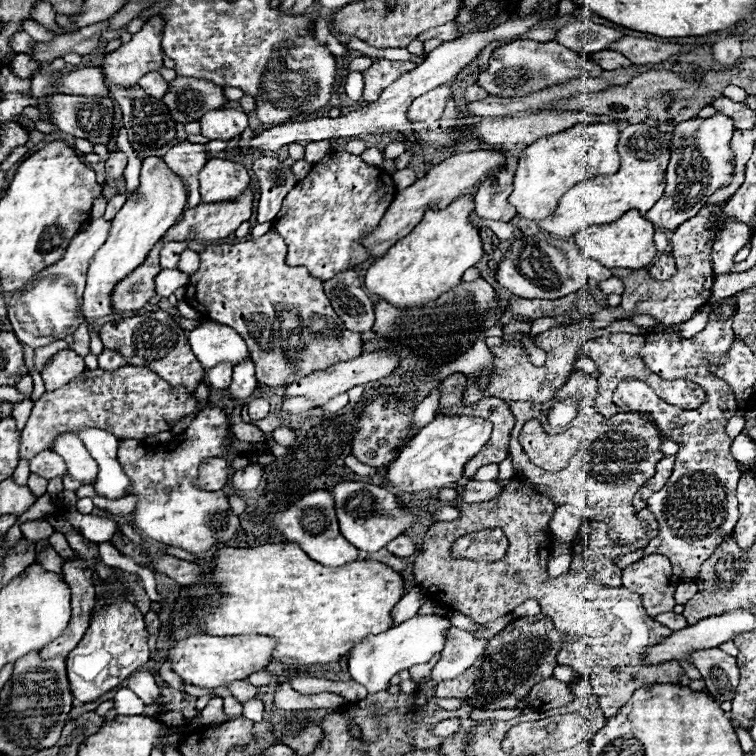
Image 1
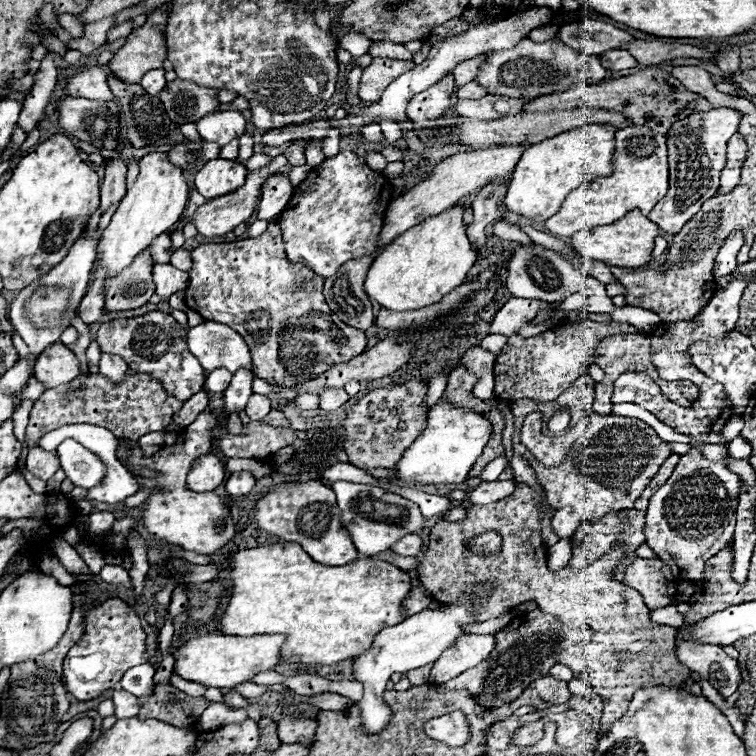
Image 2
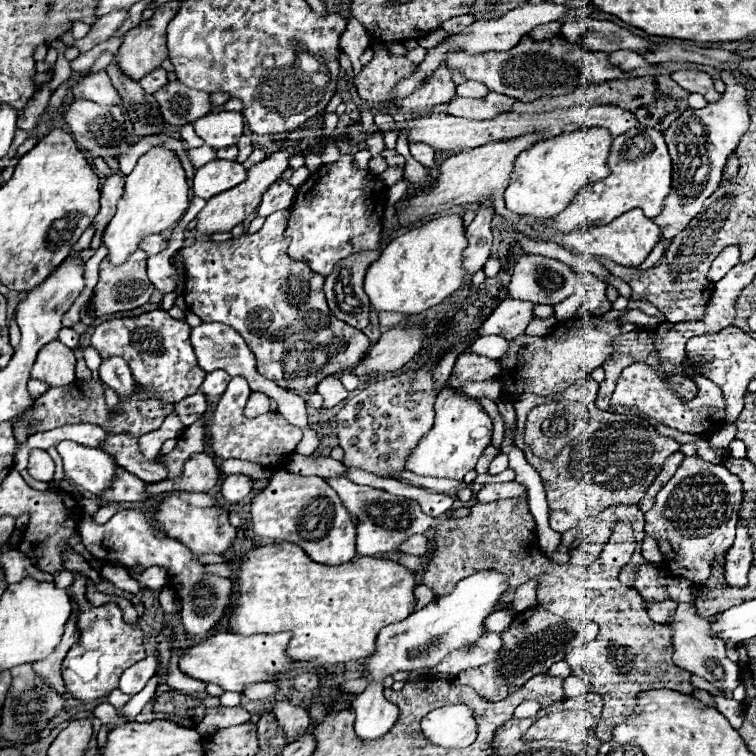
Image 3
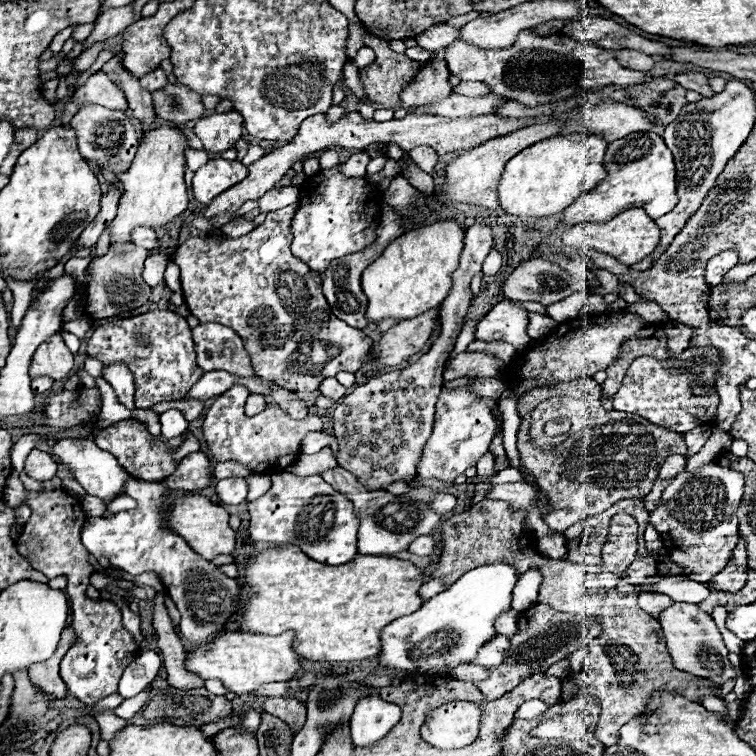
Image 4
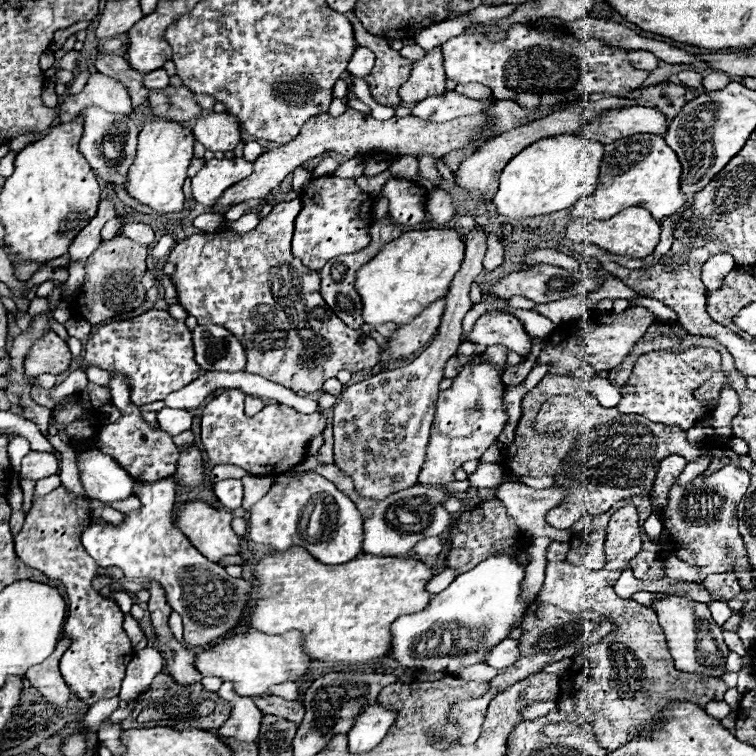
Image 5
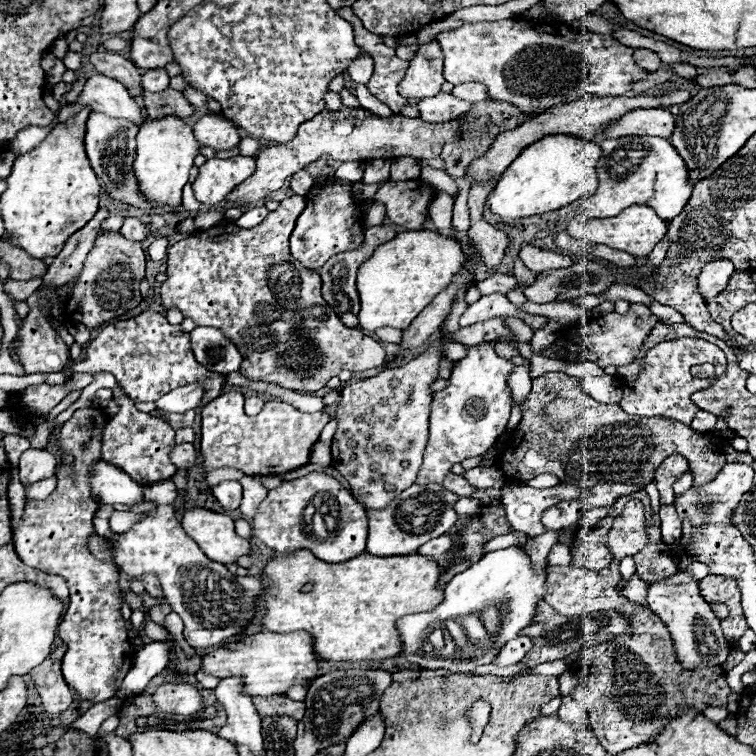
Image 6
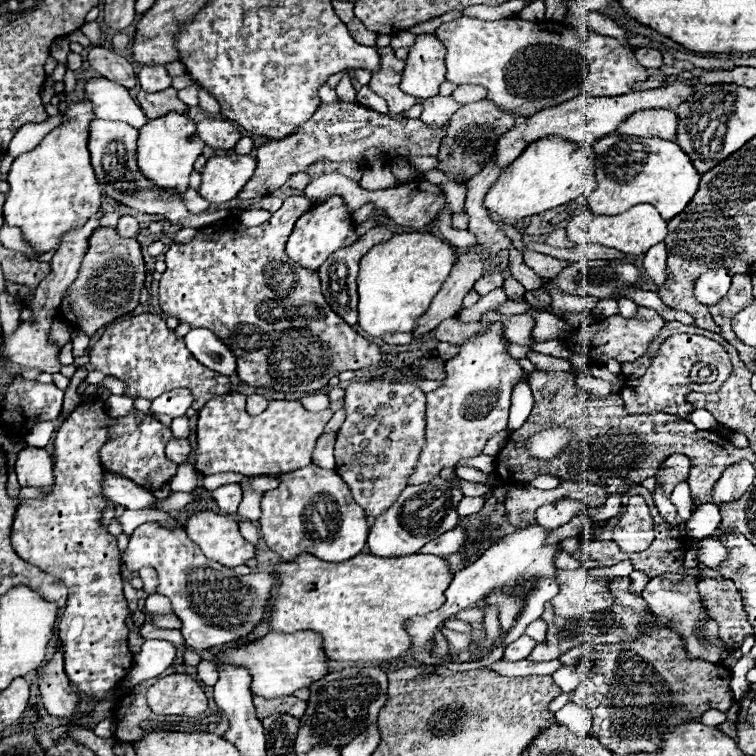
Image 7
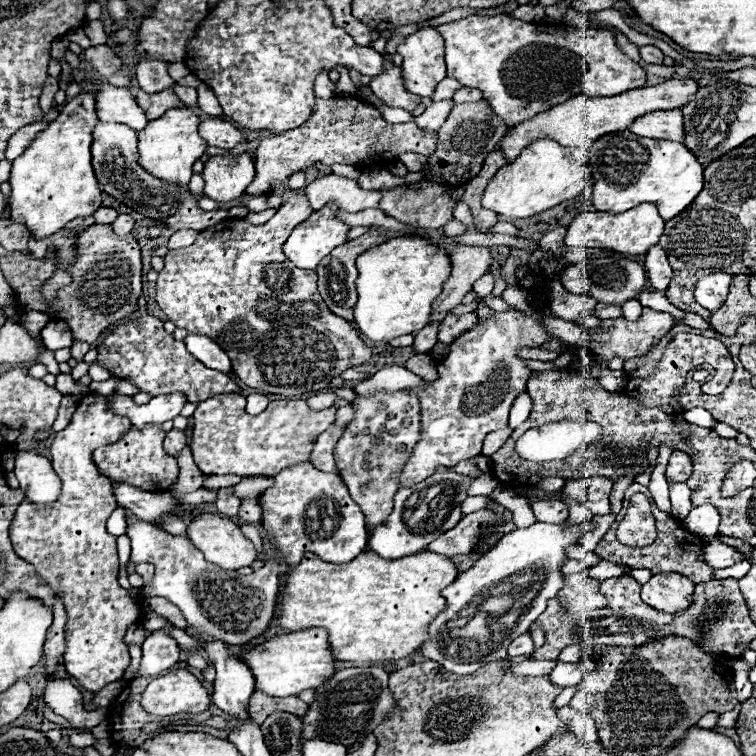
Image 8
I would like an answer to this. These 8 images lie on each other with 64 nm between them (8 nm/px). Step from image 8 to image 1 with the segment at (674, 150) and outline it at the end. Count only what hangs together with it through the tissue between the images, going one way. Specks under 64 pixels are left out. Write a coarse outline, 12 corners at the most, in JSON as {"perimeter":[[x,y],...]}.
{"perimeter":[[626,126],[616,174],[572,186],[540,228],[570,238],[664,192],[670,134]]}

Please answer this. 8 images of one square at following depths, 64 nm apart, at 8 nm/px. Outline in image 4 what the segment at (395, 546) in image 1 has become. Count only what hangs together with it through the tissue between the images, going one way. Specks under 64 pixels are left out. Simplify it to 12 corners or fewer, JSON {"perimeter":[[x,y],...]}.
{"perimeter":[[432,536],[412,540],[408,552],[430,556],[434,552]]}

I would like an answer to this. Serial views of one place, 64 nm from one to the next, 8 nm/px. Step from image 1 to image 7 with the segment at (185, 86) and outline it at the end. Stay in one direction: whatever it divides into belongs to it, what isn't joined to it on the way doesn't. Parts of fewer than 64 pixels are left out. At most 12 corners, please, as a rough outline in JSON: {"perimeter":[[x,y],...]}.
{"perimeter":[[174,88],[140,90],[138,102],[150,120],[188,112]]}

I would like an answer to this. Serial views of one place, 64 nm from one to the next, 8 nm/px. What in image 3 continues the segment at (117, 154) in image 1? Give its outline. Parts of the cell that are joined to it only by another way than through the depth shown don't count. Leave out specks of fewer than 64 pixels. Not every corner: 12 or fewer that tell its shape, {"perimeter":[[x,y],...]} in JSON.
{"perimeter":[[114,170],[100,196],[100,212],[94,218],[102,232],[124,196],[124,174]]}

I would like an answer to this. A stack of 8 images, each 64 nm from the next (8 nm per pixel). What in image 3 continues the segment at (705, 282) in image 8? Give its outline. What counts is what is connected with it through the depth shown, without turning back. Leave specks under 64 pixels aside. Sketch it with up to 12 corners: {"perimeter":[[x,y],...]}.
{"perimeter":[[726,246],[712,262],[708,280],[718,282],[740,258],[738,246]]}

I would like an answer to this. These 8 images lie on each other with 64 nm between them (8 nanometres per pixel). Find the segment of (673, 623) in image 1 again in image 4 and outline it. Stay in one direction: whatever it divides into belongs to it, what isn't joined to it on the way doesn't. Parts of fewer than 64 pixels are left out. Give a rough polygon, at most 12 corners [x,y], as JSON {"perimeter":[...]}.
{"perimeter":[[666,594],[638,596],[642,610],[658,618],[662,608],[672,604]]}

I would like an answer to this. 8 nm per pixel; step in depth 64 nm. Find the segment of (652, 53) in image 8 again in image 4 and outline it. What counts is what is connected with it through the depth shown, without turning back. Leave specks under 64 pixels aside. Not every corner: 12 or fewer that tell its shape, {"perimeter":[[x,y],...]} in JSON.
{"perimeter":[[618,50],[624,68],[648,72],[652,56],[638,50]]}

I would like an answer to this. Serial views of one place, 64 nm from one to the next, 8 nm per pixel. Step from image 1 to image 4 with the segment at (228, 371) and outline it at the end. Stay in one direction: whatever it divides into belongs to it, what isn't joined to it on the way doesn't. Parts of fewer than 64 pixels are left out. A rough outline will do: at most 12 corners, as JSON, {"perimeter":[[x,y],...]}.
{"perimeter":[[222,370],[206,372],[190,390],[192,398],[220,396],[236,382]]}

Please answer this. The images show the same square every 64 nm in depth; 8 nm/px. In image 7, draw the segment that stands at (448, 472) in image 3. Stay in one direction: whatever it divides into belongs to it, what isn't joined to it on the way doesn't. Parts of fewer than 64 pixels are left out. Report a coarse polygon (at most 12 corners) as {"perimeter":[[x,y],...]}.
{"perimeter":[[504,324],[462,344],[426,394],[410,484],[482,454],[522,376]]}

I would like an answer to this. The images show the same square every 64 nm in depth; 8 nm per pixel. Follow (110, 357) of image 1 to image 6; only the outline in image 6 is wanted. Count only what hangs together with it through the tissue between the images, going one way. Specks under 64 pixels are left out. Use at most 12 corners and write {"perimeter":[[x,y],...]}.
{"perimeter":[[122,388],[102,458],[142,486],[172,478],[174,430]]}

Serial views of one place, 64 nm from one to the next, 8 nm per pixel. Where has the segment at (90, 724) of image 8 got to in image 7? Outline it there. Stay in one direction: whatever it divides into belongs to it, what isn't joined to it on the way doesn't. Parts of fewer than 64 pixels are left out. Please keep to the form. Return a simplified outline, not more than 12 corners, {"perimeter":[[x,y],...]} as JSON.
{"perimeter":[[64,648],[36,674],[52,716],[72,716],[78,694],[64,674]]}

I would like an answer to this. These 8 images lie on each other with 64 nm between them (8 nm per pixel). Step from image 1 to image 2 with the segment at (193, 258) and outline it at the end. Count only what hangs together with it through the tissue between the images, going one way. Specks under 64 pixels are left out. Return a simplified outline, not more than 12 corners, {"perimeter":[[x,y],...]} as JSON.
{"perimeter":[[183,248],[172,253],[170,264],[188,272],[193,265],[190,252]]}

